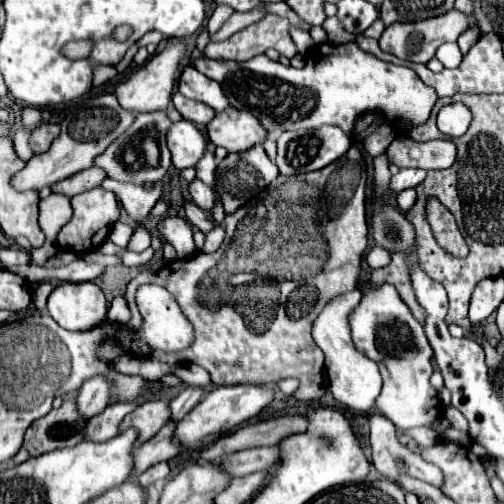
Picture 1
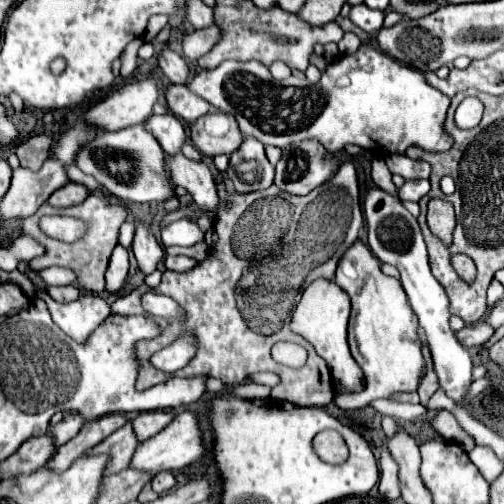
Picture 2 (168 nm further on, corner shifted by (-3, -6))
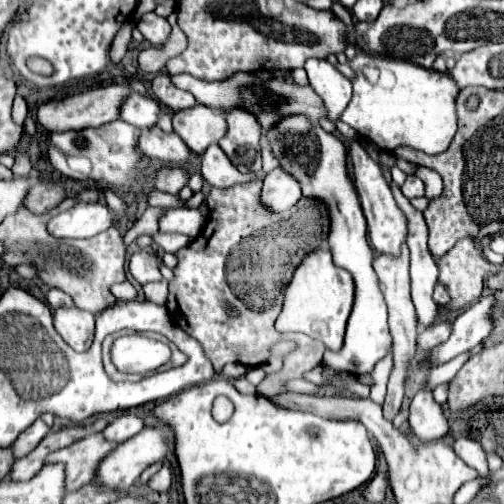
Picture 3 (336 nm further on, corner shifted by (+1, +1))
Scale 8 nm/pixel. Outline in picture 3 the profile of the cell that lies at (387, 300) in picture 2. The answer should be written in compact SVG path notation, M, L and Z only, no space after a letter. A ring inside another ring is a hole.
M305 115L283 117L275 127L265 133L273 155L279 159L281 169L293 175L301 183L303 197L323 201L329 209L329 247L335 265L347 269L355 281L355 303L346 325L343 347L339 351L327 351L325 363L333 369L347 373L371 373L375 363L387 355L391 347L391 335L387 327L387 307L379 281L373 271L373 249L367 241L367 223L361 211L359 195L347 173L347 149L321 125L313 125Z

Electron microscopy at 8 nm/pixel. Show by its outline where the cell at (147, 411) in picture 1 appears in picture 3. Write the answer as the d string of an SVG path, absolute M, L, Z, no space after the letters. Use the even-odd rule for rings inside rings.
M93 433L71 443L61 451L51 453L45 465L51 465L51 463L65 465L65 489L67 493L71 493L93 481L99 461L115 447L117 445L101 437L101 433Z

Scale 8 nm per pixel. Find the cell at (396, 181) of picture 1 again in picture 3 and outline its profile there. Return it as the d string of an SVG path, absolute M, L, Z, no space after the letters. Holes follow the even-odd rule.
M407 175L407 181L405 181L405 185L401 187L401 191L403 191L403 195L405 195L407 199L423 197L423 195L425 195L425 183L423 183L419 177L415 177L415 175Z

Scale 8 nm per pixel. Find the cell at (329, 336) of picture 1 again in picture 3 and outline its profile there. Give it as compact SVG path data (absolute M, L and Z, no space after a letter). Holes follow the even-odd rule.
M315 249L303 257L289 285L285 287L283 309L279 313L277 323L281 331L305 333L313 339L323 341L327 349L337 351L343 345L345 323L353 307L353 291L355 291L355 285L353 285L351 273L347 273L345 269L333 263L329 249Z

